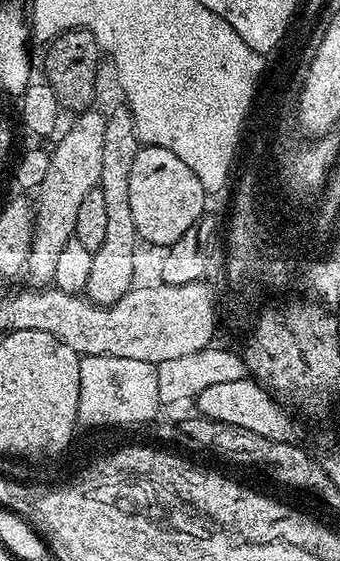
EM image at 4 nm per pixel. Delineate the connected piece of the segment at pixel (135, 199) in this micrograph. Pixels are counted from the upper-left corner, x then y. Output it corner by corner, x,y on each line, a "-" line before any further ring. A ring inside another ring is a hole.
139,147
128,178
128,202
132,202
132,222
136,222
139,241
161,246
176,243
202,219
207,211
206,200
208,194
200,186
200,178
172,150

